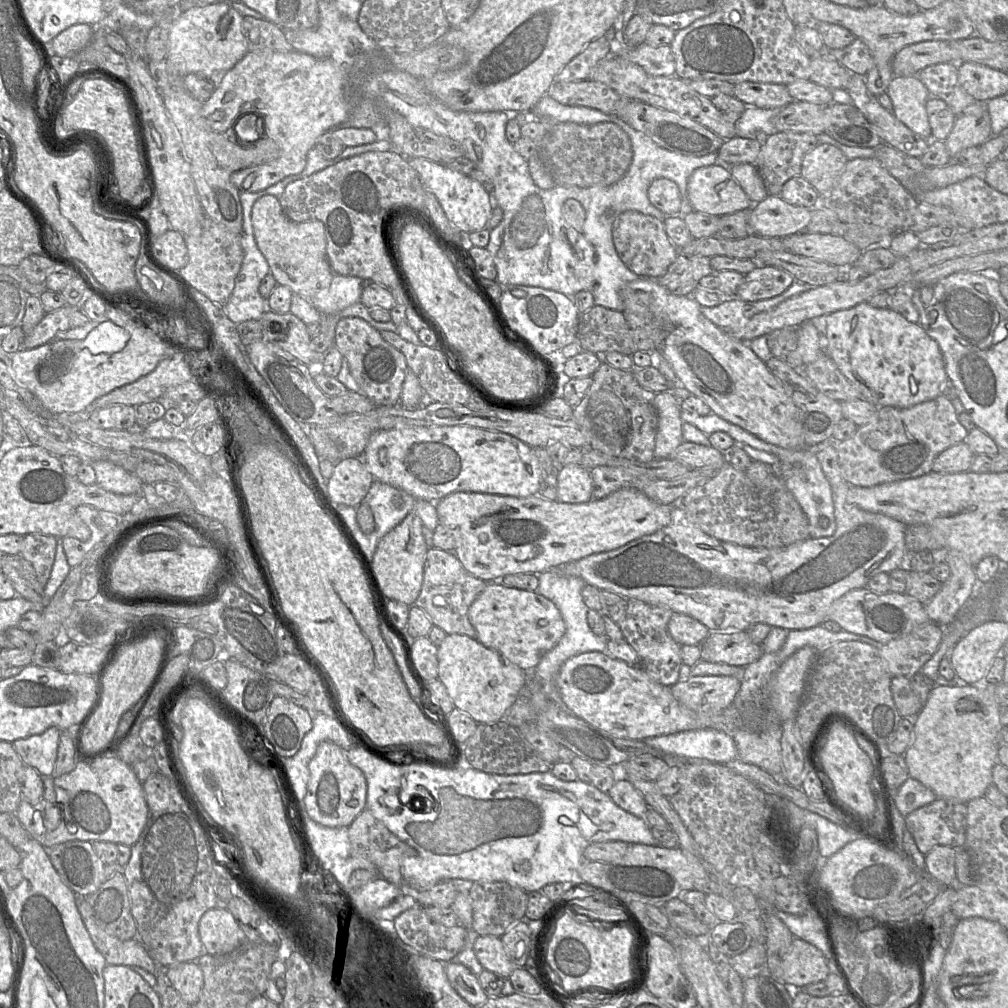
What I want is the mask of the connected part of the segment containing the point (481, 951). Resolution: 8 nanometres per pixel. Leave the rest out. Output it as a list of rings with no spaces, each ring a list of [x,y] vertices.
[[[478,935],[473,948],[476,958],[488,971],[508,978],[515,968],[498,936]]]

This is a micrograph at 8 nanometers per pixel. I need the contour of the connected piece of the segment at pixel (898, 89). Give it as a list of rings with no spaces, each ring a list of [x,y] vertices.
[[[917,75],[894,76],[887,94],[894,106],[894,116],[920,137],[931,140],[926,112],[930,94],[920,78]]]

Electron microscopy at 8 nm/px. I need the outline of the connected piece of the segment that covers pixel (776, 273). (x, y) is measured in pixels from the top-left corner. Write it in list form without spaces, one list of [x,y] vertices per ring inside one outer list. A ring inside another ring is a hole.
[[[759,265],[745,275],[735,297],[744,301],[759,301],[779,296],[795,281],[788,271],[775,266]]]

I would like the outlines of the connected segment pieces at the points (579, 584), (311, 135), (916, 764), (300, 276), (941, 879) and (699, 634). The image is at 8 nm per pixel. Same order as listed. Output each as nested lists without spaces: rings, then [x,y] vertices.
[[[550,569],[538,575],[539,585],[536,592],[552,601],[561,612],[566,625],[566,632],[557,645],[546,653],[538,665],[532,670],[534,679],[542,686],[546,698],[556,703],[564,711],[570,711],[562,700],[557,677],[561,666],[570,658],[586,652],[602,652],[606,654],[607,637],[600,637],[592,632],[587,623],[589,608],[583,601],[582,589],[586,582],[580,577],[564,575],[561,569]]]
[[[263,50],[247,52],[230,70],[219,78],[219,85],[202,104],[201,116],[209,129],[223,133],[233,127],[243,115],[255,114],[262,121],[262,138],[271,139],[279,146],[279,157],[267,164],[250,166],[234,171],[230,180],[239,192],[258,192],[283,178],[299,174],[306,166],[307,153],[325,132],[340,127],[350,114],[350,71],[333,60],[316,58],[296,50],[281,52]]]
[[[985,681],[979,685],[954,687],[934,685],[921,711],[914,717],[913,739],[903,754],[909,776],[931,789],[937,798],[968,803],[983,796],[987,787],[993,783],[992,769],[998,763],[1003,729],[1001,713],[1002,707],[985,686]]]
[[[267,194],[253,205],[252,225],[258,248],[278,284],[288,286],[294,294],[306,298],[330,285],[335,273],[327,258],[325,228],[320,220],[293,222],[283,212],[279,197]]]
[[[938,845],[925,855],[926,873],[942,886],[956,884],[956,849]]]
[[[677,612],[671,616],[667,631],[680,646],[700,645],[711,632],[698,620]]]

